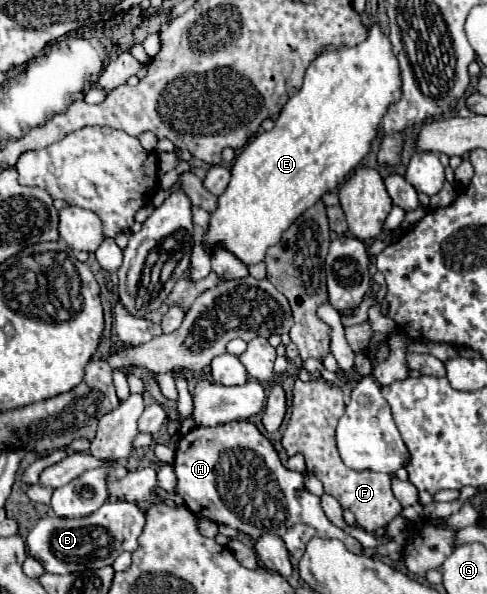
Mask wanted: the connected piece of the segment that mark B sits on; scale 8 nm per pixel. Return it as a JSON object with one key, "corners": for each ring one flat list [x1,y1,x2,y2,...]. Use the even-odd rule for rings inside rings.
{"corners":[[111,500,105,502,97,512,87,518,59,518,45,516,27,536,29,556,37,558,47,572,71,574,79,570,97,570,111,566,113,560,123,552,137,550,137,538,145,526,145,512,133,502]]}

